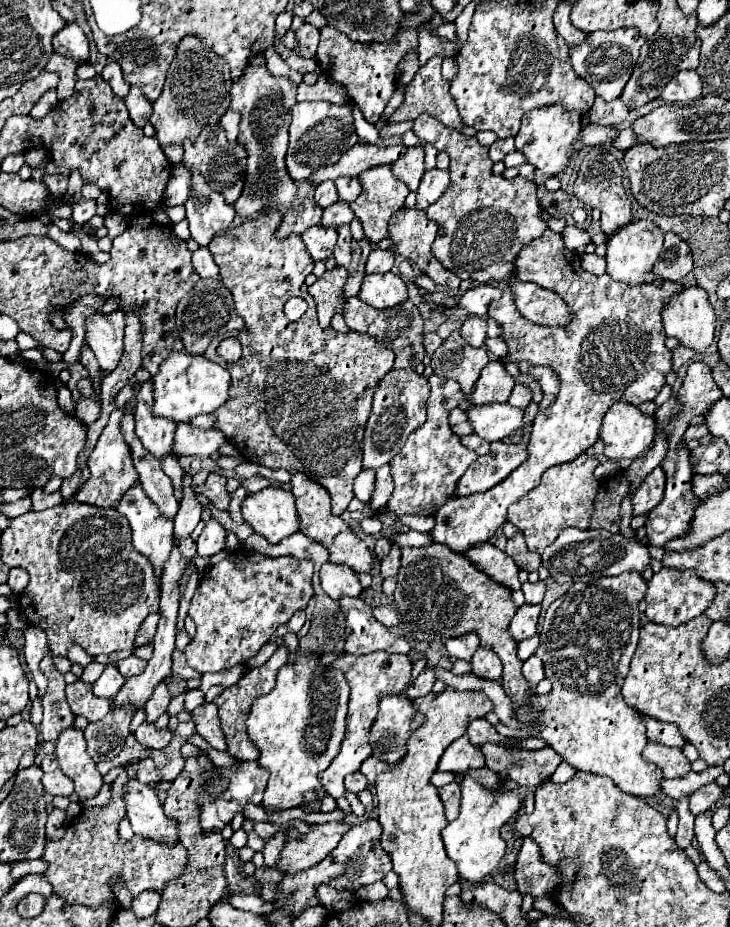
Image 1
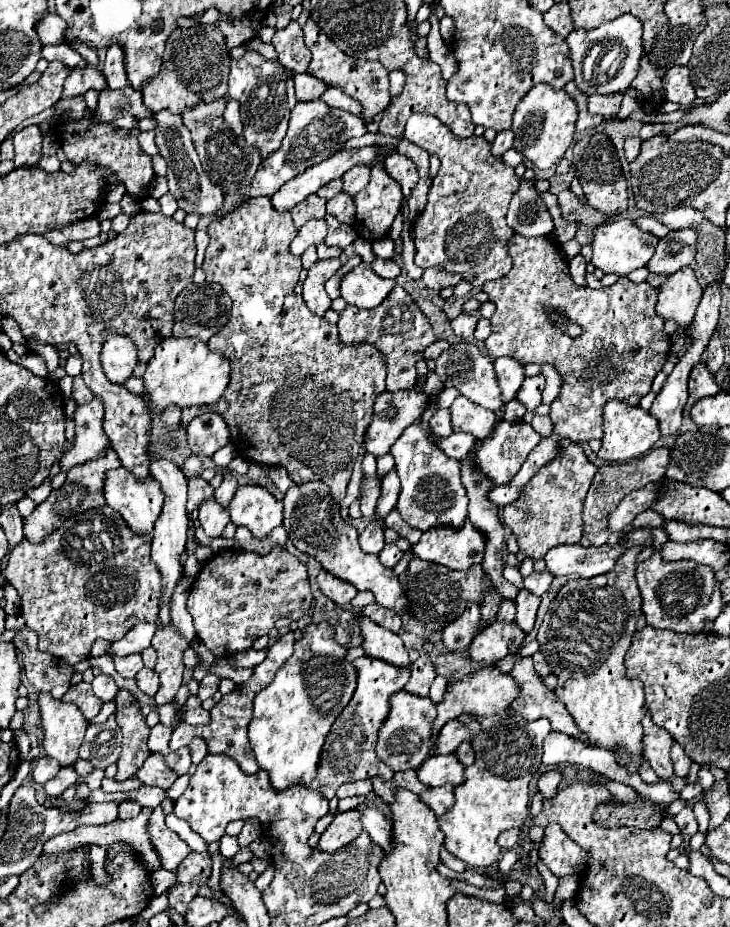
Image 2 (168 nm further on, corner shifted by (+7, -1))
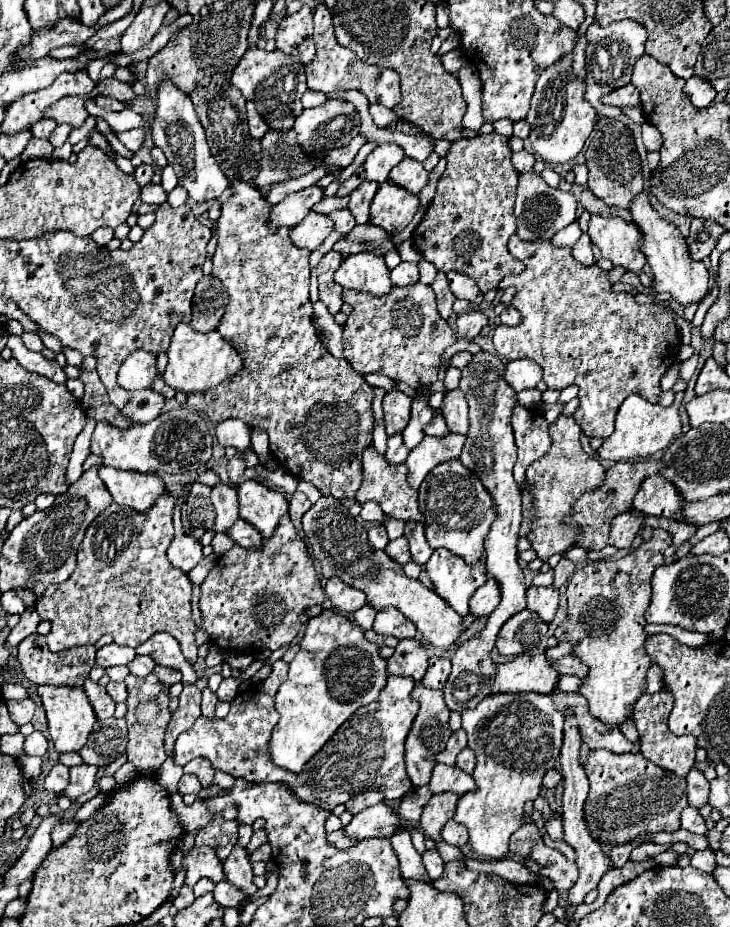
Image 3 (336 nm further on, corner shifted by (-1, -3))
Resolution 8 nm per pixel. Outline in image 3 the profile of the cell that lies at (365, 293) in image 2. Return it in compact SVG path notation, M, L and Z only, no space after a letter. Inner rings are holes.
M360 252L346 256L334 274L336 284L342 288L352 288L360 292L370 292L374 296L384 296L390 292L390 268L382 256Z

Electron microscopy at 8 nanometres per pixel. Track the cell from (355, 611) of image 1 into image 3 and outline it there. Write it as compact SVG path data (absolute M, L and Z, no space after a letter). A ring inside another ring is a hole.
M400 640L392 658L388 658L388 672L394 676L412 676L422 682L428 668L426 650L418 640Z

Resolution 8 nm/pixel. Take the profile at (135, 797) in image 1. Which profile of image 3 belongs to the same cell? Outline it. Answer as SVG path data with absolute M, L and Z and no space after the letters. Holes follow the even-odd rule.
M192 834L184 836L184 840L180 844L180 850L184 854L188 854L184 858L184 864L186 864L186 884L188 886L194 886L200 878L210 878L214 884L224 880L222 862L216 856L216 852L212 848L208 848L208 846L198 848L194 844L194 836Z

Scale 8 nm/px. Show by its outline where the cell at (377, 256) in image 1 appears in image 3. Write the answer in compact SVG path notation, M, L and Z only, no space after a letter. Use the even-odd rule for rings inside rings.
M402 262L390 272L390 280L394 286L410 286L416 284L418 278L420 278L418 264L410 264L410 262Z

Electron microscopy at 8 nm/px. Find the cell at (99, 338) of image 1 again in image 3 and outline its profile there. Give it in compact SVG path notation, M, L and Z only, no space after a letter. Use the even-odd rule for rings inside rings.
M136 350L132 352L126 362L122 364L118 372L118 384L124 390L144 390L150 388L154 378L158 378L158 368L156 368L156 354Z

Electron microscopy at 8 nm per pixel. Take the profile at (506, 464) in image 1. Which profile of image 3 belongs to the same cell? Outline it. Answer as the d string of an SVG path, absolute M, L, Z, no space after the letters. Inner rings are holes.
M522 404L514 406L512 428L518 446L518 462L514 466L514 480L518 486L526 480L526 468L550 448L548 422L540 412L532 412Z

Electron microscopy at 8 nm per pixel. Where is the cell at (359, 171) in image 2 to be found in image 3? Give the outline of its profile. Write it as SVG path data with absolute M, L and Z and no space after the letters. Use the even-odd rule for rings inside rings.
M380 144L364 162L366 178L372 182L386 182L390 170L406 158L404 150L398 144Z

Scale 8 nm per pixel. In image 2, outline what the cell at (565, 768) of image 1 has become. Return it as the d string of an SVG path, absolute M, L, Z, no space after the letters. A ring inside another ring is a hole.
M548 770L540 776L538 780L538 790L546 796L546 798L552 798L552 794L558 790L562 782L562 770Z

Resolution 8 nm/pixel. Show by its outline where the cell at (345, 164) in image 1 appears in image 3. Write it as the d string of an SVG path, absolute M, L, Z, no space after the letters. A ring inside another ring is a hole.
M310 186L306 190L300 190L300 192L294 192L290 196L286 196L280 204L276 204L272 210L270 210L270 228L280 228L280 226L296 226L304 220L304 216L312 210L312 206L316 202L322 200L322 188L318 186Z

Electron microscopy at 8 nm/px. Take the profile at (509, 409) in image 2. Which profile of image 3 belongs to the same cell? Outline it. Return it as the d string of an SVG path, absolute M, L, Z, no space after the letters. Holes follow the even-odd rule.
M530 388L526 392L518 394L518 402L530 410L536 410L542 404L542 392L538 388Z

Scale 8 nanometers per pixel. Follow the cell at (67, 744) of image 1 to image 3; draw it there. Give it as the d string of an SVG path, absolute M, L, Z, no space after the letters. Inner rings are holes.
M36 686L38 696L42 698L46 720L48 720L48 732L54 742L56 752L78 752L96 722L96 714L92 710L92 704L88 702L88 696L84 688L58 688L58 686Z

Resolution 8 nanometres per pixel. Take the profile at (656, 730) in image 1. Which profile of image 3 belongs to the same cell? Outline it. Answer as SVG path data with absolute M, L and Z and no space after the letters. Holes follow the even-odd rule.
M692 768L686 776L688 780L688 802L694 808L702 808L708 804L708 794L710 794L710 782L704 778L704 774L696 768Z

